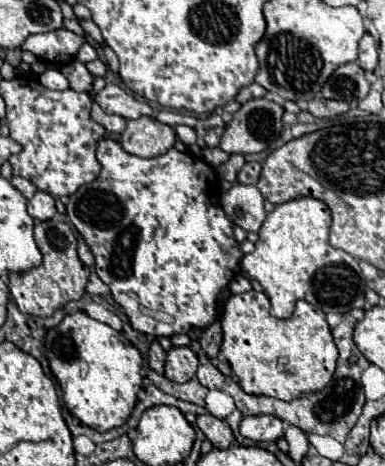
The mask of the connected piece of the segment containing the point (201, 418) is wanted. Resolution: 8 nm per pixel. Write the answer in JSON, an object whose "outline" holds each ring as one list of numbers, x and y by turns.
{"outline":[[210,413,198,415,196,425,202,429,202,433,204,433,204,435,212,441,212,445,218,447,218,449,232,447,232,443,236,441,232,429,228,427,228,423,226,423,224,419,218,419,218,417,210,415]]}

